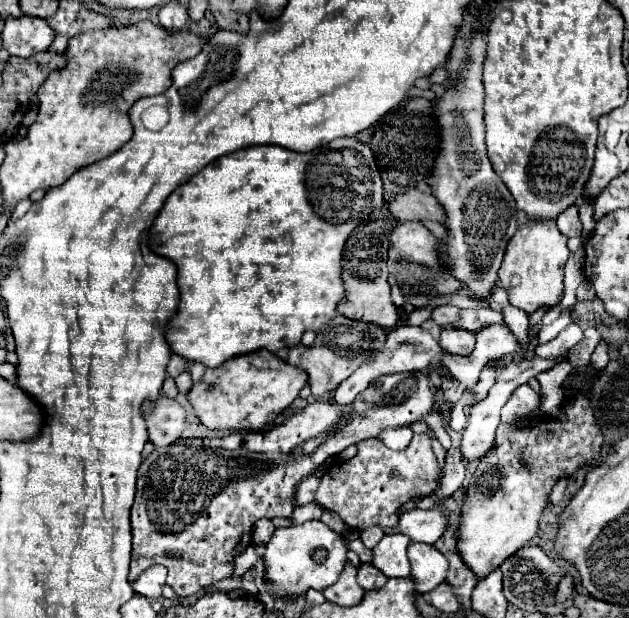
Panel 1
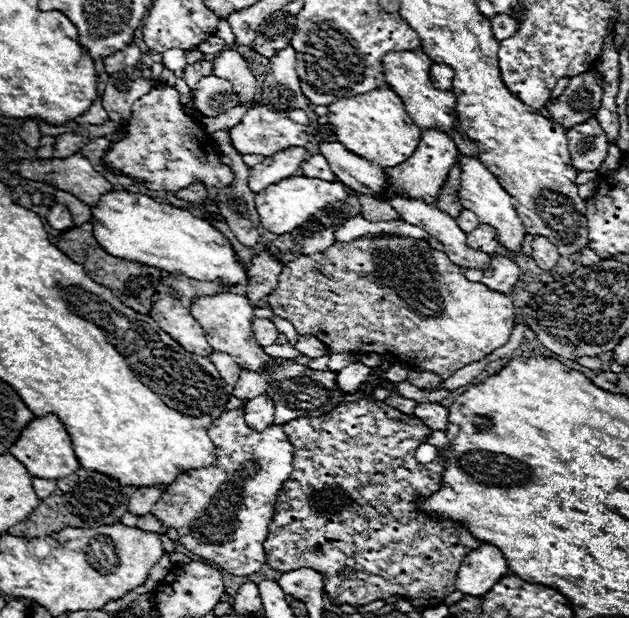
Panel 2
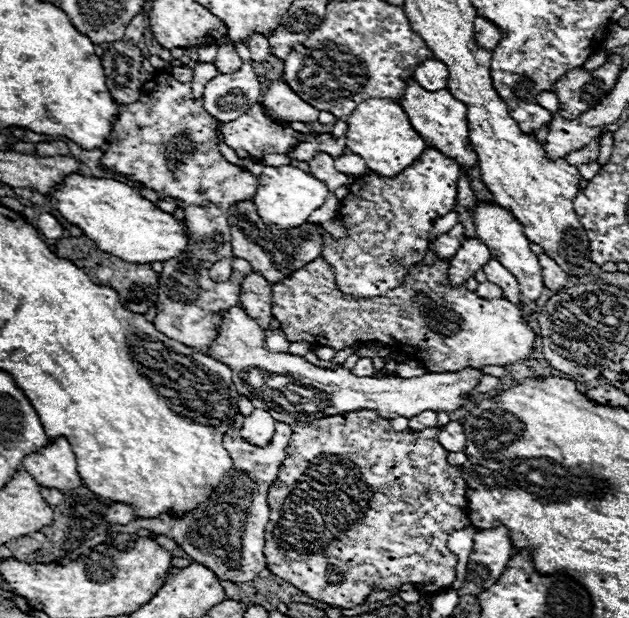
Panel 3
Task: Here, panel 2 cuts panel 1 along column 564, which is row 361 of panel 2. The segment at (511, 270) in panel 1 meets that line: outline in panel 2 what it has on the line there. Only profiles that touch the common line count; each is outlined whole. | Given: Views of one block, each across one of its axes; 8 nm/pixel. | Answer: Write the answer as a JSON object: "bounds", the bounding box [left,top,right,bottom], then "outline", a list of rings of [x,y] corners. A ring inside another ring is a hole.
{"bounds":[190,292,270,372],"outline":[[[222,292],[222,294],[214,294],[214,296],[200,296],[200,298],[194,298],[190,312],[196,318],[196,322],[204,328],[204,332],[208,334],[208,344],[218,352],[230,354],[242,368],[260,372],[258,368],[270,358],[268,354],[262,352],[262,348],[254,340],[254,334],[252,334],[254,308],[250,306],[246,296],[232,294],[232,292]]]}

